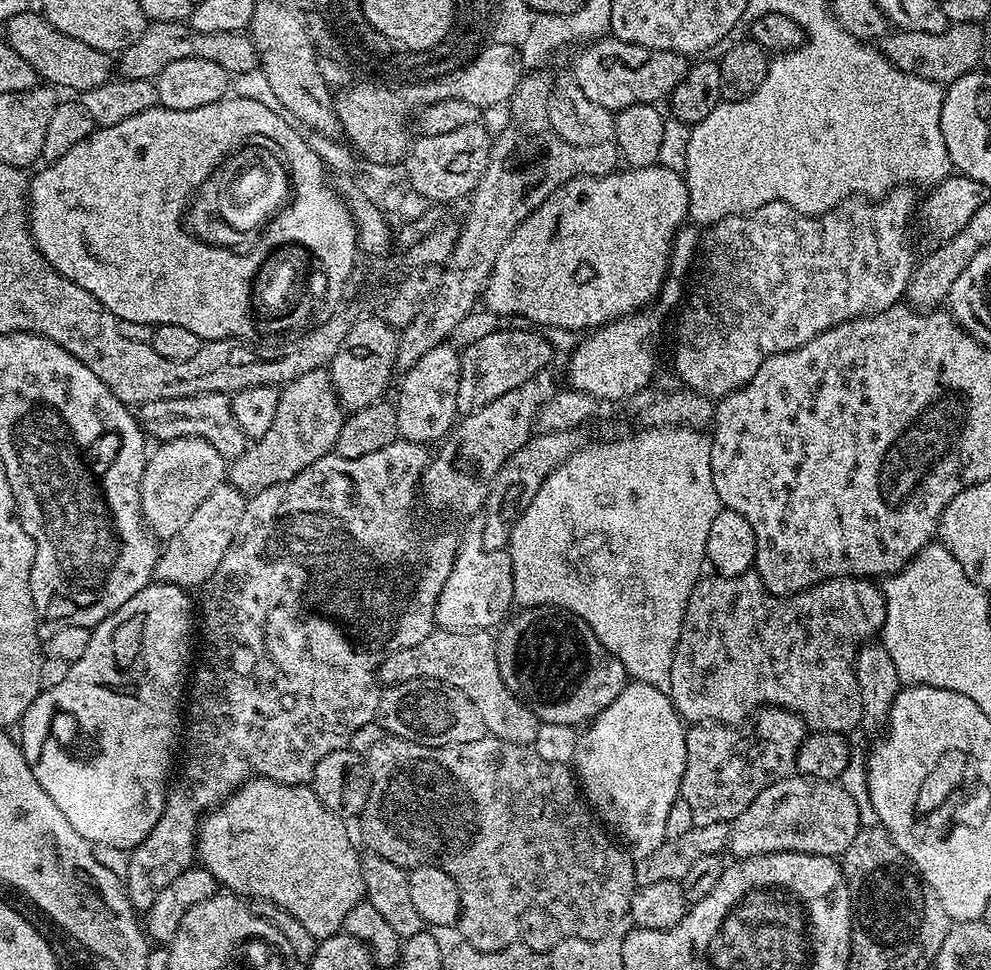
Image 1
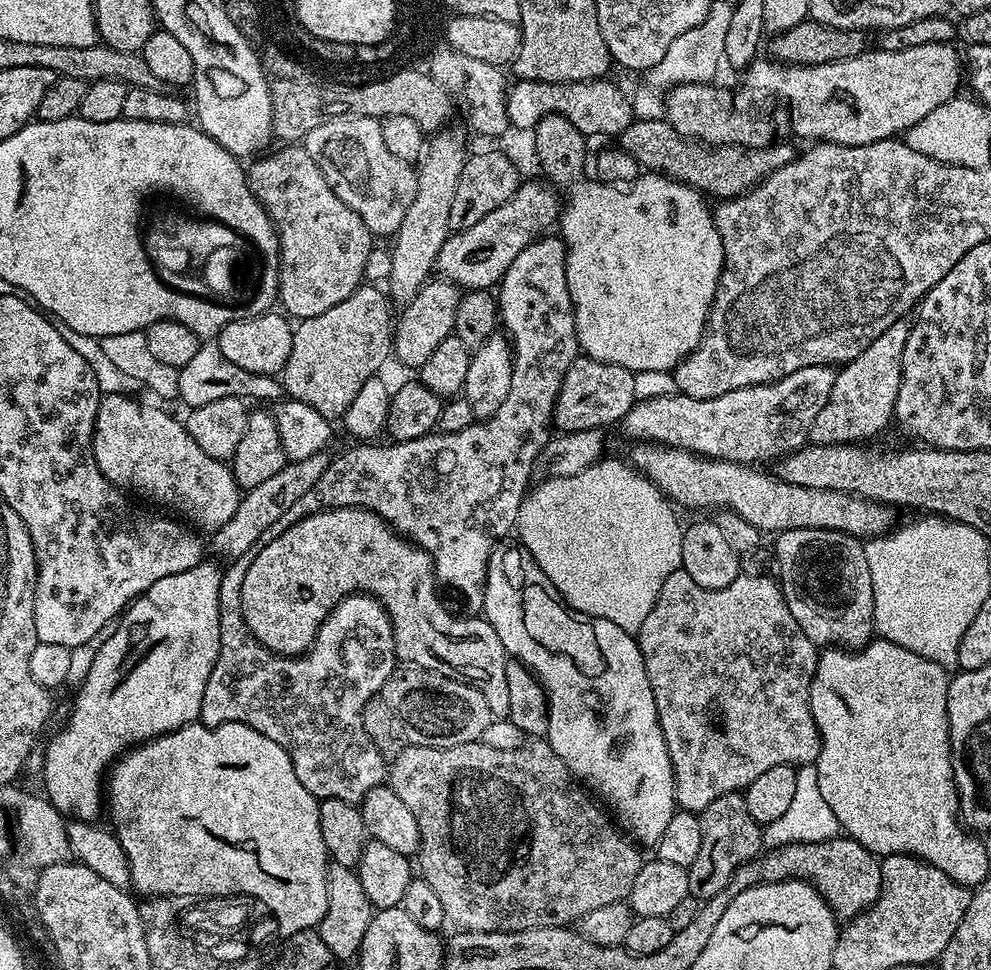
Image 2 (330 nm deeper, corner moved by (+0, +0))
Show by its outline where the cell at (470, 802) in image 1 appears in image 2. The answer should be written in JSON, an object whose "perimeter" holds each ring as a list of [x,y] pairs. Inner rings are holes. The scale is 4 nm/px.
{"perimeter":[[[533,739],[525,744],[522,750],[494,750],[480,740],[466,742],[453,748],[408,744],[396,755],[395,760],[391,761],[390,787],[394,790],[394,794],[398,794],[398,798],[402,798],[402,802],[406,802],[406,806],[410,806],[410,811],[414,813],[414,819],[418,822],[419,875],[437,892],[439,900],[442,901],[442,910],[446,910],[448,920],[456,923],[457,929],[466,932],[513,932],[572,926],[586,914],[590,914],[590,910],[599,910],[601,906],[621,903],[632,891],[634,878],[638,878],[638,870],[642,863],[641,849],[613,823],[609,813],[585,791],[580,781],[566,766],[566,762],[562,762],[562,758],[554,754],[547,739]]]}

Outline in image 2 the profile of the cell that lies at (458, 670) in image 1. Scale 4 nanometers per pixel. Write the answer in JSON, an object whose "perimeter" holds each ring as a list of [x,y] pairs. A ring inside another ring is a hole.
{"perimeter":[[[325,508],[323,512],[310,514],[298,522],[294,522],[294,526],[290,526],[282,534],[271,537],[271,539],[252,556],[250,566],[246,570],[246,578],[242,581],[240,609],[242,610],[242,618],[250,630],[250,634],[254,634],[254,638],[259,644],[269,648],[269,650],[276,653],[277,656],[293,657],[303,655],[303,653],[310,648],[315,640],[315,636],[318,634],[319,627],[323,624],[323,620],[331,614],[332,608],[338,606],[347,596],[353,596],[356,593],[372,596],[388,612],[389,620],[393,626],[396,658],[401,665],[424,668],[428,672],[436,672],[439,676],[451,676],[457,680],[463,680],[464,683],[474,686],[479,690],[482,694],[482,698],[486,698],[486,706],[490,706],[493,717],[507,717],[508,711],[510,710],[510,693],[508,684],[506,683],[506,666],[508,665],[508,660],[506,659],[506,653],[502,646],[502,642],[494,630],[494,626],[490,626],[487,620],[483,618],[469,618],[464,614],[455,616],[455,614],[440,601],[440,596],[436,593],[436,588],[438,589],[438,581],[436,579],[436,565],[432,563],[432,555],[416,547],[411,540],[397,532],[387,520],[369,511],[368,508]]]}

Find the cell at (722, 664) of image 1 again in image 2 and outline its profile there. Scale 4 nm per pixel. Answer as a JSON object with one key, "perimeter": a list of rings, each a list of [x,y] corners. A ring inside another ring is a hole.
{"perimeter":[[[683,570],[670,574],[666,582],[662,582],[662,594],[658,594],[658,602],[654,602],[654,610],[646,614],[646,622],[642,622],[638,633],[638,643],[642,650],[642,662],[646,662],[646,678],[650,678],[650,690],[654,690],[654,706],[658,714],[658,722],[662,726],[664,745],[670,754],[670,762],[674,770],[674,786],[676,787],[676,803],[683,811],[701,813],[714,798],[722,798],[722,794],[740,792],[773,766],[790,764],[793,766],[812,766],[820,757],[820,731],[814,722],[814,714],[810,710],[810,690],[812,679],[816,673],[818,645],[810,642],[806,634],[802,634],[802,626],[794,622],[794,614],[790,614],[790,606],[786,606],[784,594],[779,583],[768,576],[748,576],[741,574],[730,582],[730,586],[710,590],[698,586],[690,574]]]}

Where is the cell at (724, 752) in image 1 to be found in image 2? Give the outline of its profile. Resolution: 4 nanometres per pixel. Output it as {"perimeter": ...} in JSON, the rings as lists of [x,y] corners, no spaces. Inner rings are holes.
{"perimeter":[[[740,792],[722,794],[722,798],[714,798],[710,806],[699,813],[702,826],[702,847],[698,850],[698,858],[689,866],[688,894],[691,899],[703,902],[714,898],[714,894],[728,891],[728,883],[732,875],[742,865],[755,861],[762,852],[762,828],[750,818],[750,810],[746,810],[746,802]]]}

